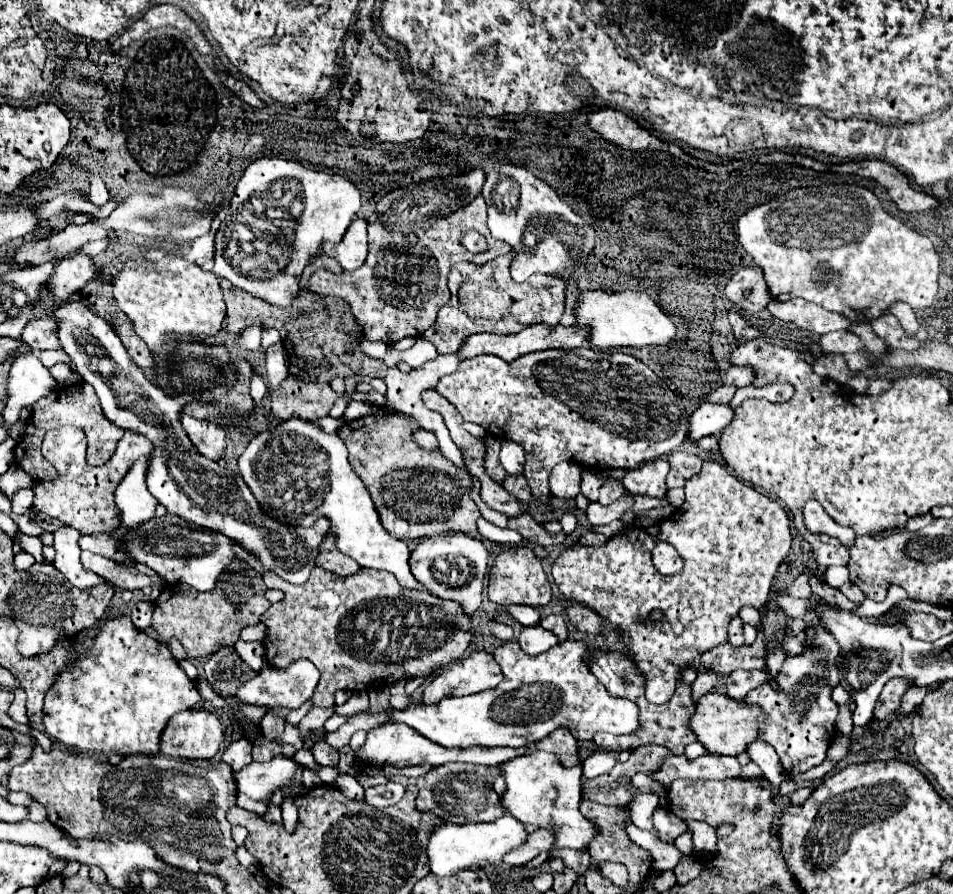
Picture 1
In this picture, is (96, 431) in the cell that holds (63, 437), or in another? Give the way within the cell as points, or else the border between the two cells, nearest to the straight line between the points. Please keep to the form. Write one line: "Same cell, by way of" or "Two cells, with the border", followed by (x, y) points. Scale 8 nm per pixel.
Two cells, with the border (42, 454), (41, 448), (47, 432), (60, 427), (74, 426), (83, 430), (87, 436), (87, 461)

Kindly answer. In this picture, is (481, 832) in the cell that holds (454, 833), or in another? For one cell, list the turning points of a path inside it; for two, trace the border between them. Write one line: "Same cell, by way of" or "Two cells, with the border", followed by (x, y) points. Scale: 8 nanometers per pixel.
Same cell, by way of (468, 837)

